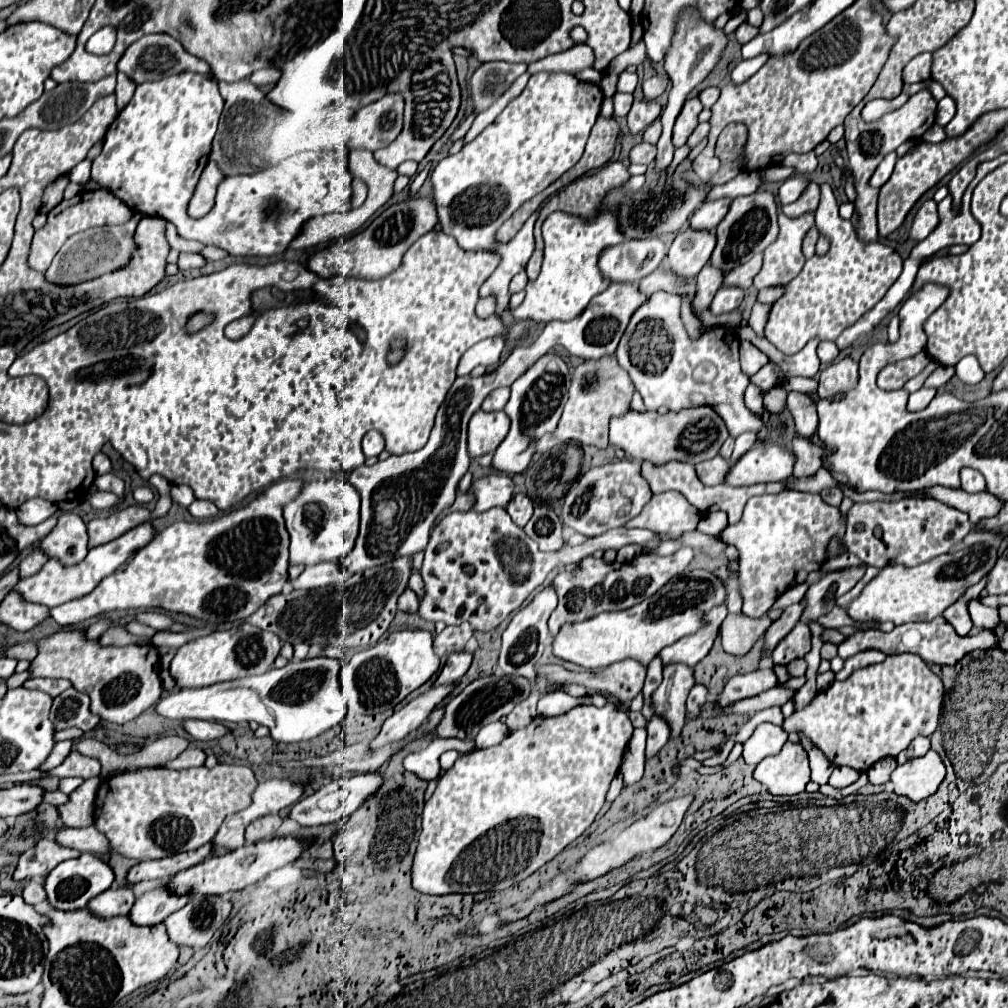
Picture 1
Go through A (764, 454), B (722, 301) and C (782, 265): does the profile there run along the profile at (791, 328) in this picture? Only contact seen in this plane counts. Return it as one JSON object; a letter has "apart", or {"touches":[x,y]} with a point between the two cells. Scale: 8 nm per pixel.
{"A":"apart","B":"apart","C":{"touches":[797,274]}}

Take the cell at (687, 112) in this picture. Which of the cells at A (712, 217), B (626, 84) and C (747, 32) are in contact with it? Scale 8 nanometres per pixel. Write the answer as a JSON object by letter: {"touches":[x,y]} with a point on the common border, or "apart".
{"A":"apart","B":"apart","C":"apart"}

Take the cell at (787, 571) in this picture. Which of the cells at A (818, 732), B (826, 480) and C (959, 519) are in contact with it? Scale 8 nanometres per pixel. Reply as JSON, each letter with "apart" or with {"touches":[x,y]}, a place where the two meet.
{"A":"apart","B":{"touches":[801,491]},"C":{"touches":[844,535]}}

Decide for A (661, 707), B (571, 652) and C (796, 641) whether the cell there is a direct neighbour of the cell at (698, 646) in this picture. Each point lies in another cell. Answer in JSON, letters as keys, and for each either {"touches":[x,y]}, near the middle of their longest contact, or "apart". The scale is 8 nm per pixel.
{"A":{"touches":[680,662]},"B":{"touches":[696,631]},"C":"apart"}

